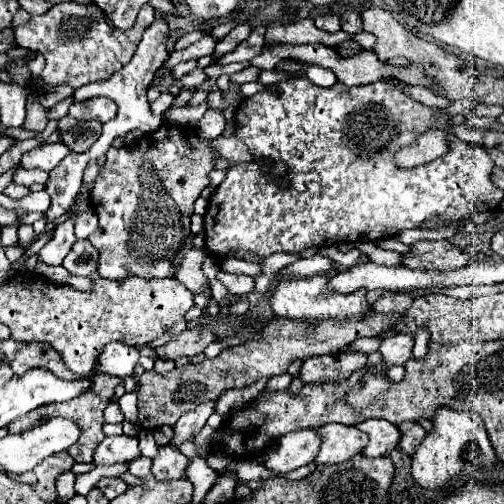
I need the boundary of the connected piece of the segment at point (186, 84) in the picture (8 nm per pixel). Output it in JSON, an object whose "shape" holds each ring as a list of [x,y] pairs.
{"shape":[[[195,68],[195,70],[191,70],[189,74],[185,74],[181,80],[179,80],[179,84],[183,86],[183,88],[191,88],[191,86],[199,86],[201,82],[205,80],[205,72],[203,72],[203,68]]]}

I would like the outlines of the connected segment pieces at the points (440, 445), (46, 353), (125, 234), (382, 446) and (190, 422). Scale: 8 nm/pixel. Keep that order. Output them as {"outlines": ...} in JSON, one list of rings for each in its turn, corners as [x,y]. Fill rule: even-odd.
{"outlines":[[[[439,408],[431,418],[433,430],[425,434],[421,444],[411,456],[413,480],[431,490],[445,490],[461,476],[467,462],[471,462],[481,472],[491,472],[495,466],[495,452],[489,444],[483,420],[475,412],[459,412],[453,408]]],[[[27,342],[9,362],[9,366],[17,376],[27,372],[27,368],[47,368],[59,378],[65,378],[65,380],[75,378],[75,374],[67,372],[67,368],[61,364],[59,354],[45,342]]],[[[163,122],[157,132],[143,136],[133,148],[123,146],[107,152],[107,162],[91,190],[91,206],[95,212],[99,210],[99,228],[89,236],[89,242],[99,252],[99,276],[123,280],[125,276],[167,278],[175,274],[175,260],[185,240],[191,236],[189,218],[193,214],[193,202],[199,198],[201,190],[209,186],[209,172],[215,168],[219,154],[231,162],[253,162],[253,156],[235,134],[219,136],[219,140],[201,140],[193,128],[175,126],[171,122]]],[[[363,420],[357,422],[357,428],[369,436],[367,446],[363,448],[365,456],[387,456],[399,442],[399,430],[387,420]]],[[[207,400],[207,402],[199,404],[195,410],[183,414],[183,416],[179,418],[179,422],[173,426],[173,428],[175,428],[175,438],[173,438],[171,444],[179,446],[181,442],[193,438],[193,436],[205,426],[207,418],[209,418],[213,412],[215,412],[215,402],[213,402],[213,400]]]]}

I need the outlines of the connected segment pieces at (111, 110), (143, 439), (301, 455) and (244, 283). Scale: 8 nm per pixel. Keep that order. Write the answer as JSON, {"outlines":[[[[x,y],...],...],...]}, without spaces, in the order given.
{"outlines":[[[[89,98],[83,102],[73,102],[69,106],[69,116],[75,116],[77,120],[97,120],[107,122],[115,118],[117,106],[109,98]]],[[[140,429],[138,435],[139,449],[143,456],[150,459],[156,457],[159,452],[159,446],[157,445],[153,432],[151,430]]],[[[317,430],[291,432],[271,446],[271,450],[265,454],[263,466],[275,474],[285,474],[299,466],[307,466],[317,456],[319,444],[321,440]]],[[[217,272],[217,280],[231,292],[237,296],[245,296],[249,292],[255,290],[255,280],[251,276],[245,274],[225,274],[225,272]]]]}

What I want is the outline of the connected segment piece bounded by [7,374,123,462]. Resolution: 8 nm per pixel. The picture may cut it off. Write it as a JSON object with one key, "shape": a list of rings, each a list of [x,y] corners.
{"shape":[[[107,374],[95,376],[91,390],[87,390],[85,394],[77,396],[76,399],[74,398],[67,401],[67,406],[61,406],[59,403],[45,405],[43,408],[37,408],[35,412],[29,412],[27,416],[21,416],[19,420],[11,422],[7,428],[9,428],[11,434],[19,434],[19,432],[23,432],[23,430],[29,430],[29,428],[33,428],[33,426],[39,426],[39,424],[41,424],[41,418],[67,416],[67,418],[71,418],[73,422],[77,422],[77,426],[81,428],[81,438],[77,440],[77,444],[73,444],[73,446],[69,448],[69,454],[73,456],[75,462],[91,462],[91,460],[93,460],[95,444],[99,444],[99,440],[105,438],[105,434],[103,434],[103,430],[101,430],[101,426],[103,426],[103,410],[107,408],[109,398],[113,396],[113,392],[115,392],[115,388],[117,388],[119,384],[123,384],[123,382],[121,382],[121,378],[117,378],[117,376],[107,376]]]}

